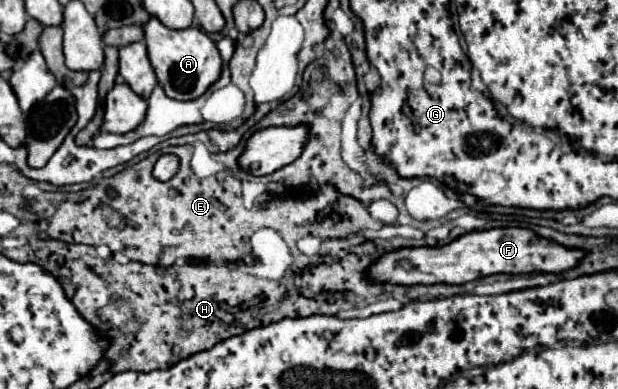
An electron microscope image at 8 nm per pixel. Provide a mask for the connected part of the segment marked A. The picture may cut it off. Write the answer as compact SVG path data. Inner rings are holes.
M151 17L145 25L145 45L149 53L149 61L155 69L159 85L171 99L177 101L191 101L201 97L221 75L221 55L215 43L205 35L205 31L197 27L187 29L169 29L159 19Z

